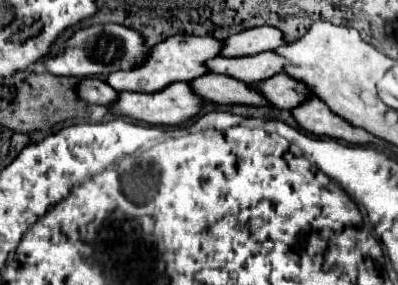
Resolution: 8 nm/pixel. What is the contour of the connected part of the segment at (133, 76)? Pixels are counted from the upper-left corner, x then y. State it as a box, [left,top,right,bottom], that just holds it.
[106,35,222,93]

